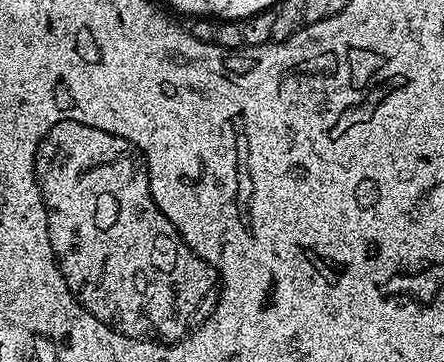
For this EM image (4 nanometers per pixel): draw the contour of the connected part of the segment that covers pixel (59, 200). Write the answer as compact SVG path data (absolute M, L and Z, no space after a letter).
M69 119L62 124L62 129L58 136L58 147L59 143L60 163L45 161L36 170L36 177L40 181L40 191L44 195L44 204L48 210L48 232L52 238L52 252L56 255L56 263L59 265L62 277L66 281L68 292L89 313L94 317L98 317L98 321L102 321L106 326L113 327L118 333L122 333L131 339L147 339L149 341L170 344L183 339L185 335L195 331L200 324L204 323L210 317L210 313L214 313L216 303L220 300L220 276L209 263L202 261L202 257L198 257L188 248L188 242L181 237L178 229L174 229L172 222L162 212L155 209L149 210L148 251L142 252L137 259L128 259L128 239L140 239L143 237L144 227L140 222L144 219L144 199L146 203L146 201L152 198L152 191L148 188L146 164L141 152L137 151L130 141L126 141L114 133L106 133L102 129L94 129L90 125L82 125L78 121L70 121Z

